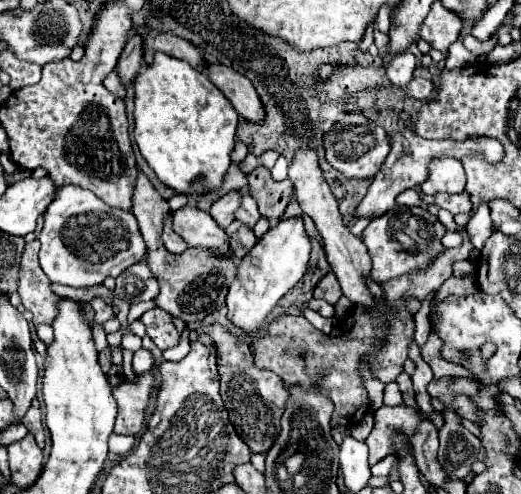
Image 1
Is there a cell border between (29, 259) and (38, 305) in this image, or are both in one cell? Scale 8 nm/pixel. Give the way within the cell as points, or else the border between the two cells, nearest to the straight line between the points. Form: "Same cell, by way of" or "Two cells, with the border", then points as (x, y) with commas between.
Same cell, by way of (24, 284)

